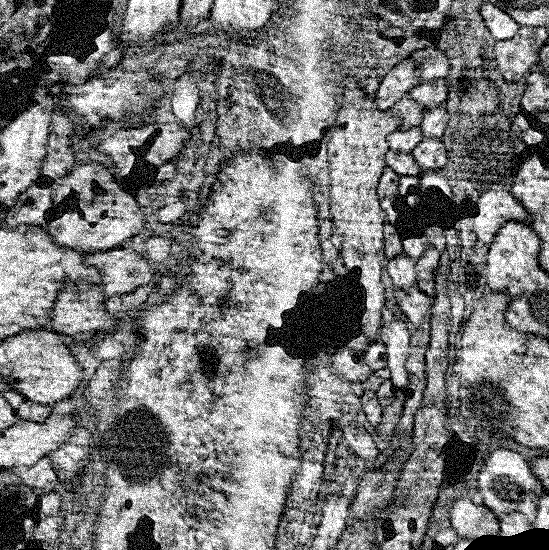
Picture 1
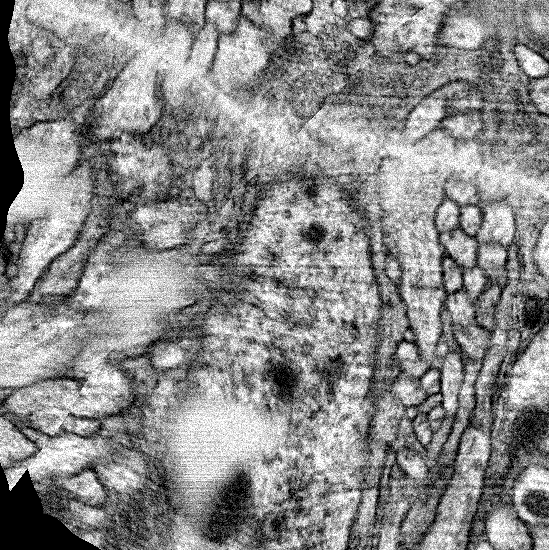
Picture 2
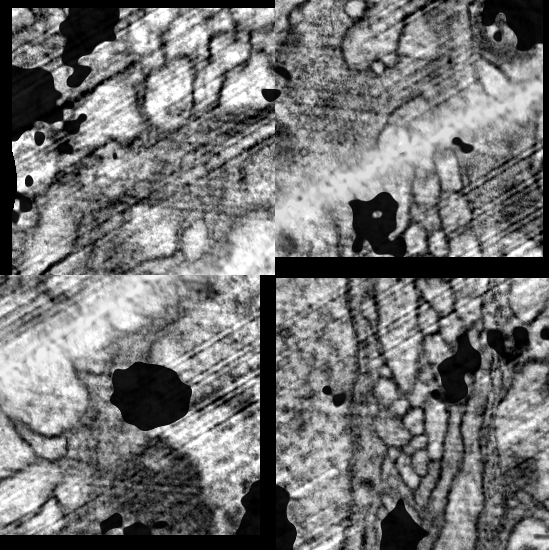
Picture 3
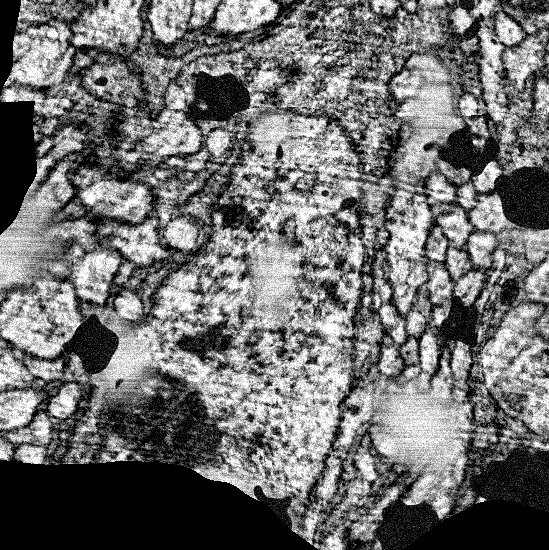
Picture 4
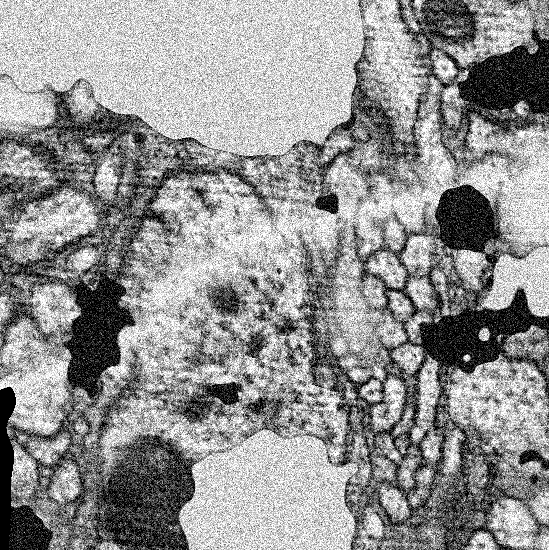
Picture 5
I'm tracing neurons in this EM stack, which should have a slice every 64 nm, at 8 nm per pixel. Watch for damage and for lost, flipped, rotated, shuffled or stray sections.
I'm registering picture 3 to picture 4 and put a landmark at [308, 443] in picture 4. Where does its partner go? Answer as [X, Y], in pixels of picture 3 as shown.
[325, 521]

